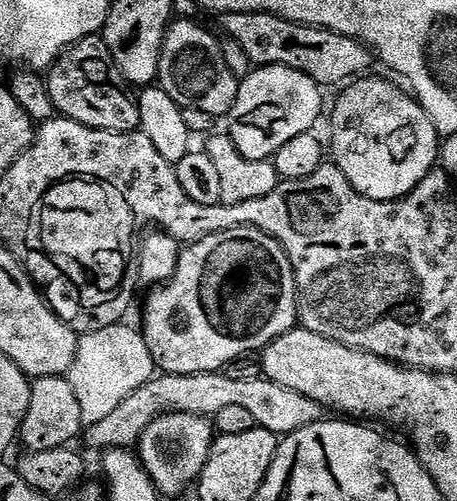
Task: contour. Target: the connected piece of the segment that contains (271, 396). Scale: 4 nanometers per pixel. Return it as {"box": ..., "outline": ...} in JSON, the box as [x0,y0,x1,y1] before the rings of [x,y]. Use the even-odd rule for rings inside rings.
{"box":[83,373,325,451],"outline":[[[178,373],[160,374],[154,376],[124,402],[116,407],[109,416],[88,426],[83,433],[83,442],[91,449],[104,451],[106,449],[125,449],[136,446],[143,431],[155,418],[170,412],[200,413],[215,417],[226,407],[244,407],[255,416],[257,424],[278,435],[288,435],[305,426],[313,425],[322,420],[325,415],[324,406],[301,392],[275,384],[262,377],[259,380],[235,380],[228,374],[192,373],[179,376]]]}

